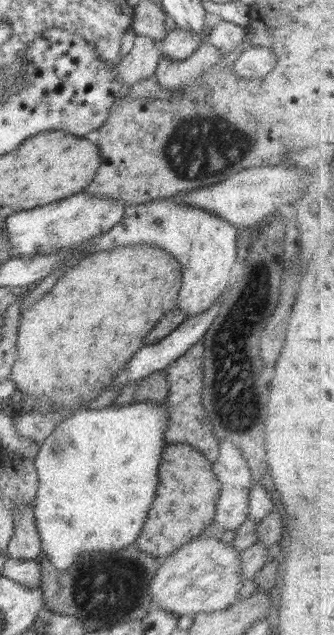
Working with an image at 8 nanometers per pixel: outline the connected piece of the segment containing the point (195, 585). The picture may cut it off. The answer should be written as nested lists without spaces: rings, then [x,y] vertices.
[[[195,538],[161,559],[158,571],[150,583],[153,607],[158,606],[177,618],[188,614],[212,613],[232,606],[242,588],[240,556],[232,542],[221,538]]]

